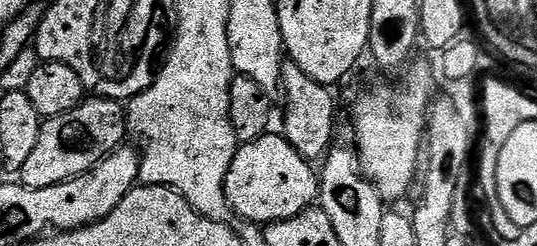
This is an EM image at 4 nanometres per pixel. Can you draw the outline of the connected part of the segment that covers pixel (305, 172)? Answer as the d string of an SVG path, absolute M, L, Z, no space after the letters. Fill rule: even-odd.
M267 134L242 144L228 166L224 182L226 200L239 220L265 226L277 220L287 220L318 200L320 180L316 168L286 141L285 135Z

